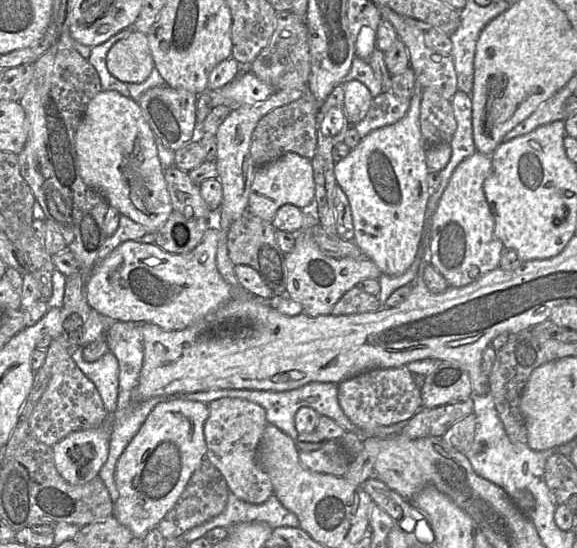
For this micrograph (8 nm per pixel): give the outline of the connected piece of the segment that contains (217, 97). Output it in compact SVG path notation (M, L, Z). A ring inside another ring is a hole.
M253 72L238 75L232 82L217 90L207 90L212 108L225 105L232 109L264 102L275 91Z

